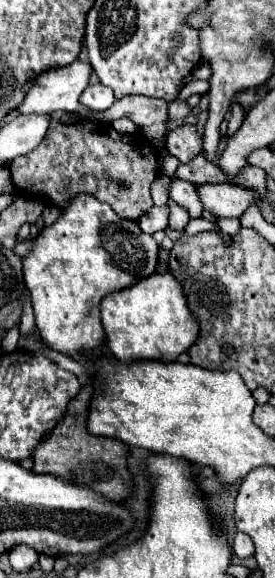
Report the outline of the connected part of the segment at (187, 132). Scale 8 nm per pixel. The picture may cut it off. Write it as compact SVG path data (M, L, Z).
M181 124L175 130L167 132L165 148L169 154L177 156L179 162L183 162L183 164L189 162L193 156L197 156L203 150L193 124Z

